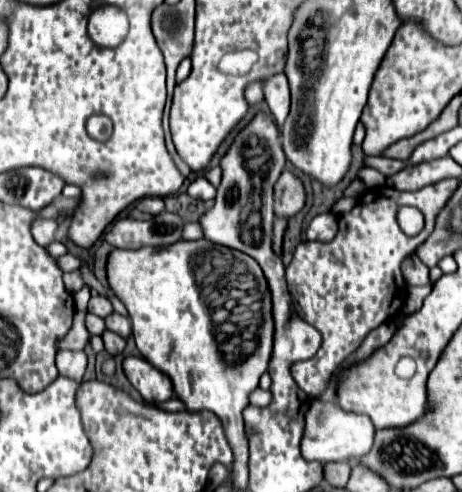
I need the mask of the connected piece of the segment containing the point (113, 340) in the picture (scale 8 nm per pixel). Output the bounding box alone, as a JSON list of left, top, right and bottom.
[102,330,126,354]

